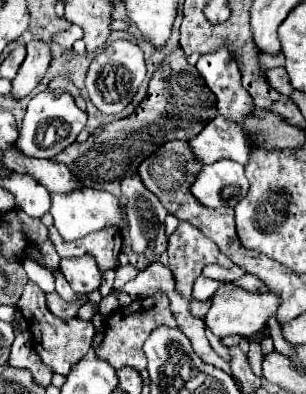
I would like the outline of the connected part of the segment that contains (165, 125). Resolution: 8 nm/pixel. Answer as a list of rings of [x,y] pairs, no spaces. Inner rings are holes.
[[[176,48],[158,64],[144,100],[128,118],[100,126],[90,134],[86,142],[70,144],[54,160],[70,166],[70,170],[74,170],[74,176],[78,176],[84,186],[106,190],[126,202],[120,192],[120,182],[126,176],[132,176],[142,160],[146,160],[170,140],[194,138],[198,130],[202,130],[206,122],[210,122],[216,114],[218,110],[212,90],[206,86],[206,82],[202,82],[202,76],[198,74],[196,66],[188,64],[184,52]]]

